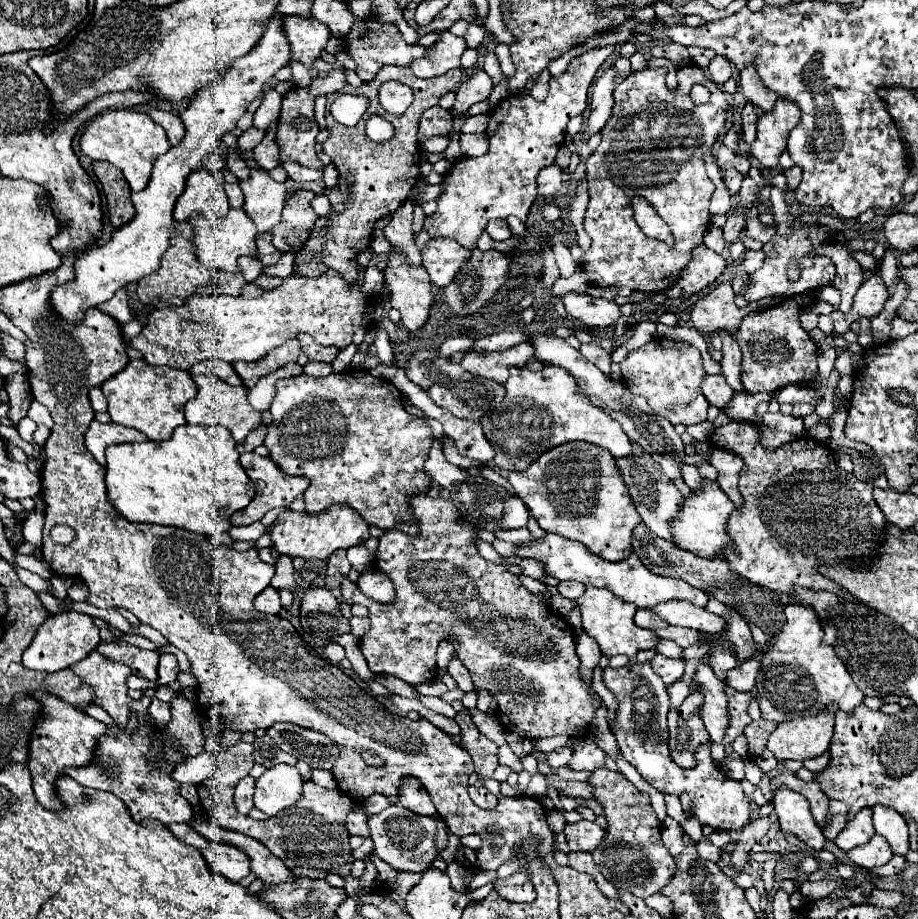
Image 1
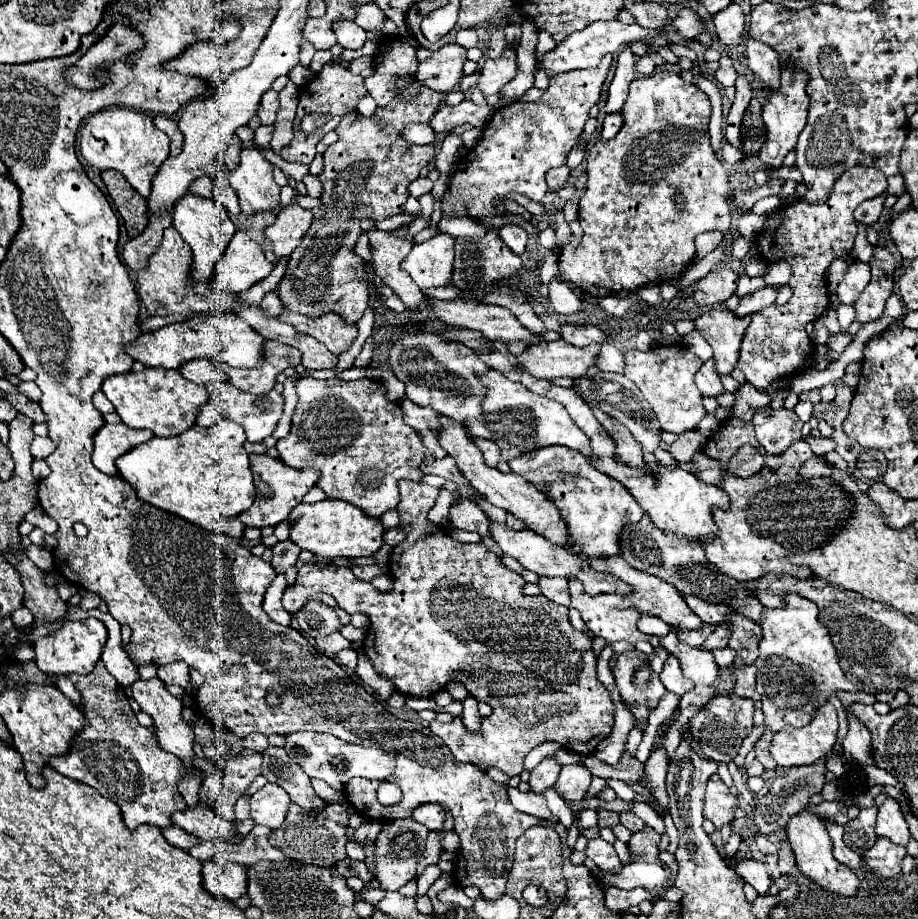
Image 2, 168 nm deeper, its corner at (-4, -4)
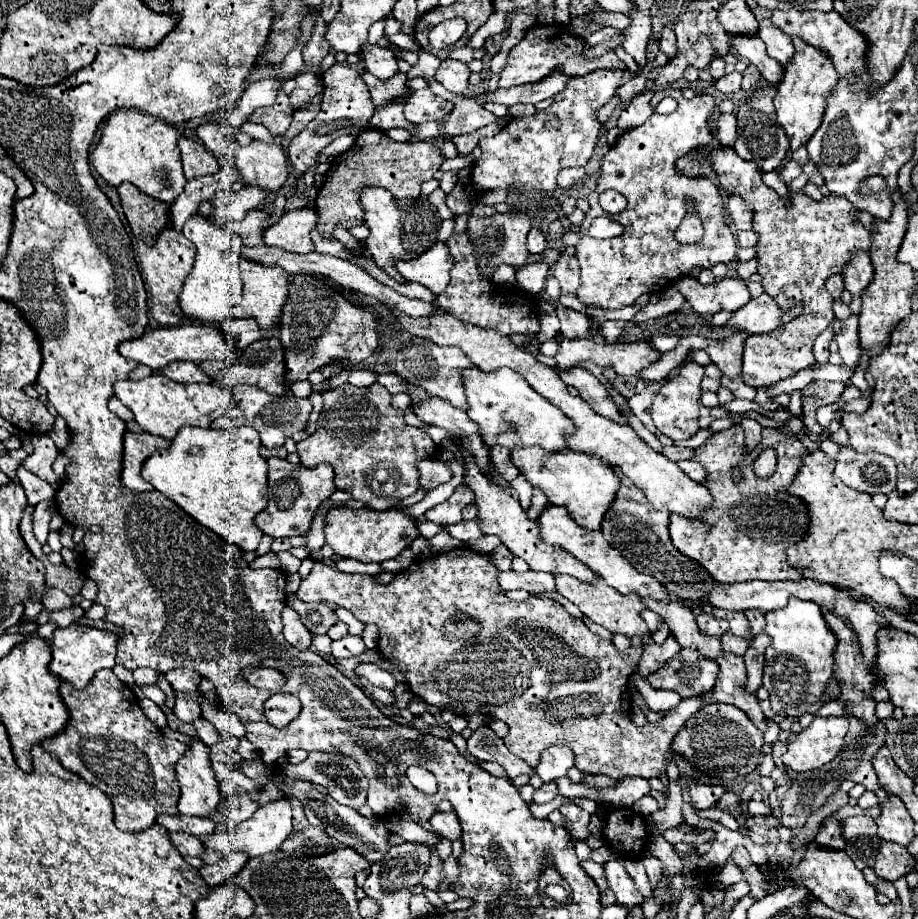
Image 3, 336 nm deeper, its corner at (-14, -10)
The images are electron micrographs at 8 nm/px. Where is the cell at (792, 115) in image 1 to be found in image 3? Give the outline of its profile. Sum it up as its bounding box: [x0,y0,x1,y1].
[774,39,838,151]

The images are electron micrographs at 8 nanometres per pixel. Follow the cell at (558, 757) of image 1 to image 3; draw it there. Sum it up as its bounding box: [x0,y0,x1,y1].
[534,781,558,803]

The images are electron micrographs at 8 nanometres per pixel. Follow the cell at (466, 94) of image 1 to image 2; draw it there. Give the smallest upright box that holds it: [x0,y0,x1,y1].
[478,47,518,93]

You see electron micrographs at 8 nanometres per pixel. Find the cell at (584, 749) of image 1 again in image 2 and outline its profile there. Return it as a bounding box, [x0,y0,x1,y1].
[554,763,592,805]

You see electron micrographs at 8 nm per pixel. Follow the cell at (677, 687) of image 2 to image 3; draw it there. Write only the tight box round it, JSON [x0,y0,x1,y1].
[648,649,720,699]

